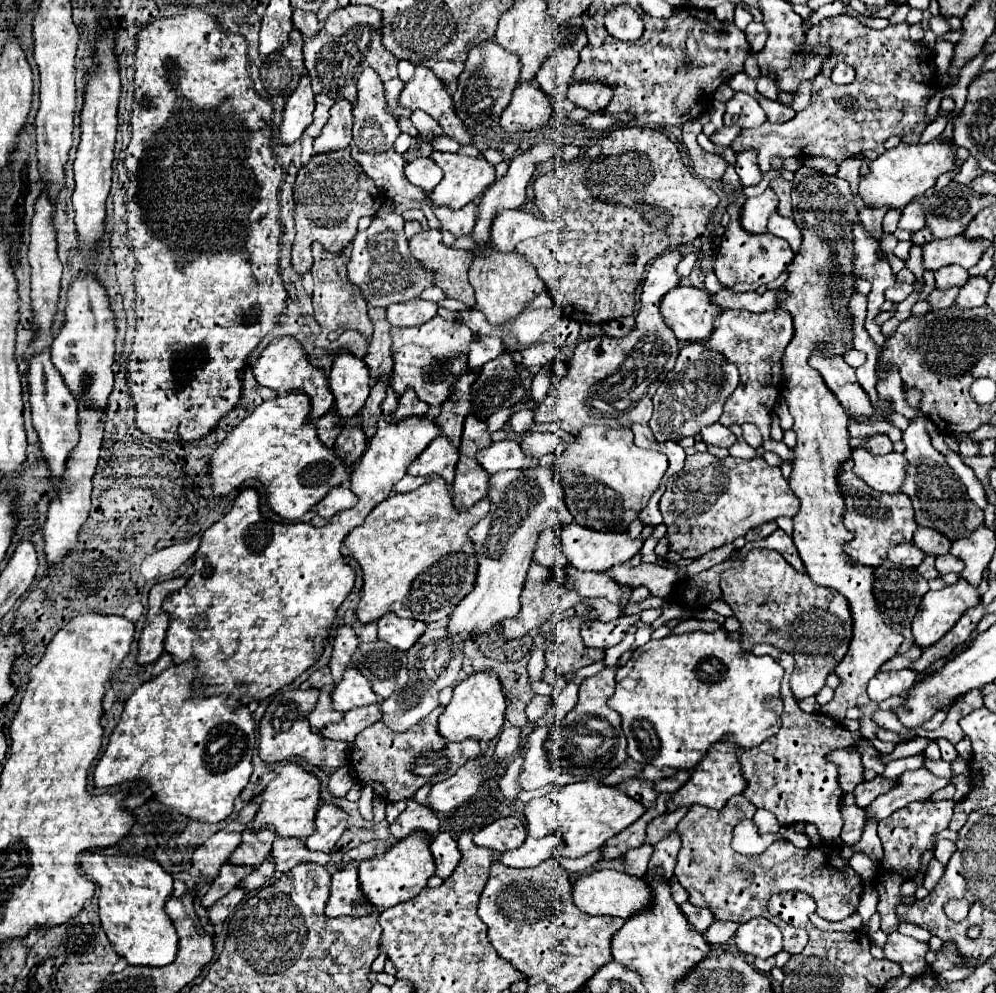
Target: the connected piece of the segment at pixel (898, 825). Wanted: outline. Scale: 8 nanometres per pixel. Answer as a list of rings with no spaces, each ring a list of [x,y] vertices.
[[[916,801],[916,803],[910,803],[910,805],[902,807],[902,809],[894,811],[890,817],[886,817],[886,819],[882,819],[882,821],[878,823],[878,837],[880,837],[882,845],[884,845],[884,859],[882,859],[880,869],[878,869],[876,889],[878,889],[878,893],[880,893],[880,903],[878,903],[878,913],[880,917],[882,917],[880,929],[886,931],[887,934],[894,933],[894,931],[898,929],[898,925],[900,925],[900,917],[896,915],[896,907],[898,907],[898,905],[912,905],[912,903],[914,903],[914,897],[912,897],[912,901],[902,901],[902,897],[900,897],[900,885],[906,883],[908,879],[912,879],[912,877],[916,875],[916,871],[918,871],[918,867],[920,867],[920,855],[934,845],[932,835],[948,827],[954,805],[956,805],[954,801]]]

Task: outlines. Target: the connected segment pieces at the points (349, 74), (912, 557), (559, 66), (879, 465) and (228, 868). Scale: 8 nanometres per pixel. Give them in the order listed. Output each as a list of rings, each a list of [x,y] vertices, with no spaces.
[[[346,5],[338,7],[322,29],[304,41],[304,65],[312,79],[312,91],[330,95],[332,99],[348,99],[354,103],[356,79],[360,71],[372,67],[378,71],[382,81],[388,81],[398,75],[398,59],[382,45],[382,13],[368,5]]]
[[[910,541],[910,543],[900,543],[888,551],[888,559],[896,565],[906,565],[906,567],[918,567],[924,559],[924,553]]]
[[[576,15],[566,25],[560,25],[554,41],[558,49],[540,65],[536,81],[548,97],[562,101],[572,81],[572,71],[578,65],[578,53],[588,45],[582,17]]]
[[[852,439],[854,447],[854,471],[864,479],[872,489],[880,493],[898,493],[906,481],[908,461],[902,453],[888,455],[870,455],[858,439]]]
[[[224,863],[218,877],[214,879],[214,883],[210,885],[208,893],[200,899],[204,907],[210,907],[212,903],[216,903],[220,897],[224,897],[228,891],[232,891],[246,875],[252,873],[252,867],[246,865],[234,865],[234,863]]]

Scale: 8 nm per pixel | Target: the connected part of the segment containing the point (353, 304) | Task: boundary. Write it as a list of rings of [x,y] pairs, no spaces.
[[[312,243],[312,255],[314,255],[314,263],[312,263],[312,275],[314,275],[314,317],[316,321],[330,329],[356,329],[362,335],[366,335],[370,339],[372,335],[372,321],[368,317],[368,307],[366,307],[366,299],[362,297],[362,291],[358,291],[358,287],[354,287],[354,283],[346,277],[346,275],[338,275],[338,267],[348,265],[350,257],[346,253],[346,249],[342,249],[340,253],[330,253],[322,247],[322,243]]]

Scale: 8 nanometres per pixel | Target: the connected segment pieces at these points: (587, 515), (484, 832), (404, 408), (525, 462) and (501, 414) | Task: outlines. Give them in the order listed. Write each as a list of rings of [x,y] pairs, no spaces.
[[[582,427],[572,441],[566,443],[566,449],[558,455],[556,471],[560,477],[560,485],[566,495],[568,511],[572,513],[576,523],[582,523],[584,527],[594,527],[596,531],[626,531],[630,521],[636,519],[640,509],[648,503],[650,495],[660,485],[662,475],[668,469],[666,455],[650,449],[640,449],[634,445],[634,435],[630,427]]]
[[[502,817],[496,819],[494,823],[482,827],[474,835],[474,843],[480,847],[494,849],[498,853],[518,849],[526,839],[526,829],[524,823],[518,817]]]
[[[410,387],[398,397],[398,407],[390,417],[392,419],[404,419],[406,415],[428,415],[428,405],[422,403],[416,397],[414,389],[410,389]]]
[[[496,441],[490,447],[478,451],[476,459],[488,471],[488,475],[496,475],[504,469],[534,469],[534,467],[538,467],[538,459],[524,455],[516,441]]]
[[[502,409],[502,411],[496,411],[490,419],[488,419],[488,427],[490,427],[490,431],[494,433],[494,431],[498,431],[508,419],[510,419],[510,415],[512,415],[512,409]]]

